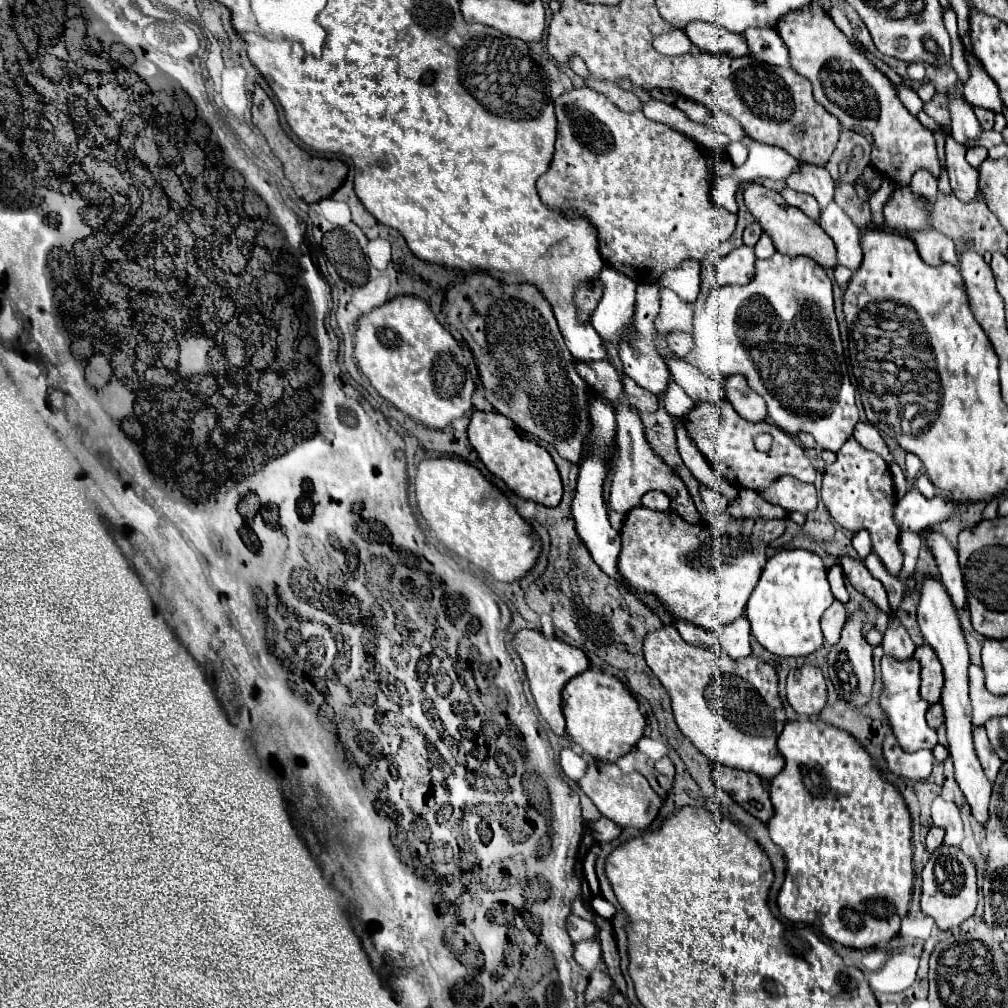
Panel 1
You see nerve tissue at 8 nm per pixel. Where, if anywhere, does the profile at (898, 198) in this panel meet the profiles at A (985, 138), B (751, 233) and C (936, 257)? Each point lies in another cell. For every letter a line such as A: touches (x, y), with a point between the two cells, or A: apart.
A: apart
B: apart
C: touches (923, 229)

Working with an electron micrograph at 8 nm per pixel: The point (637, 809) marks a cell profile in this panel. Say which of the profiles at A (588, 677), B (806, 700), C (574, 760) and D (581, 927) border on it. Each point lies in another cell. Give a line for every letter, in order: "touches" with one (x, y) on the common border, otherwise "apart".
A: touches (605, 760)
B: apart
C: touches (584, 774)
D: apart

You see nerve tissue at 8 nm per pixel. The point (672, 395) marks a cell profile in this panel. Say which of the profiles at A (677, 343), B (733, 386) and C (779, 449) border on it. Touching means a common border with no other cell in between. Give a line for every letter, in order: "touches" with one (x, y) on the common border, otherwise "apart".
A: apart
B: apart
C: touches (688, 411)

